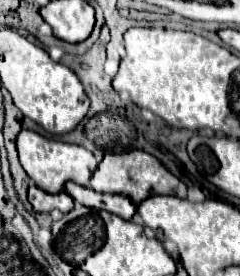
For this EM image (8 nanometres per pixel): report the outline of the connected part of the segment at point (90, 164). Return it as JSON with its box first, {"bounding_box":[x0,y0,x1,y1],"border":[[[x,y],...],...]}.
{"bounding_box":[17,129,97,193],"border":[[[23,129],[17,135],[17,151],[19,151],[19,161],[25,169],[25,173],[33,179],[33,183],[39,189],[43,189],[47,193],[63,191],[67,181],[75,181],[79,185],[89,185],[89,179],[91,179],[93,171],[97,169],[95,155],[89,153],[85,147],[53,141],[35,131],[29,131],[29,129]]]}

